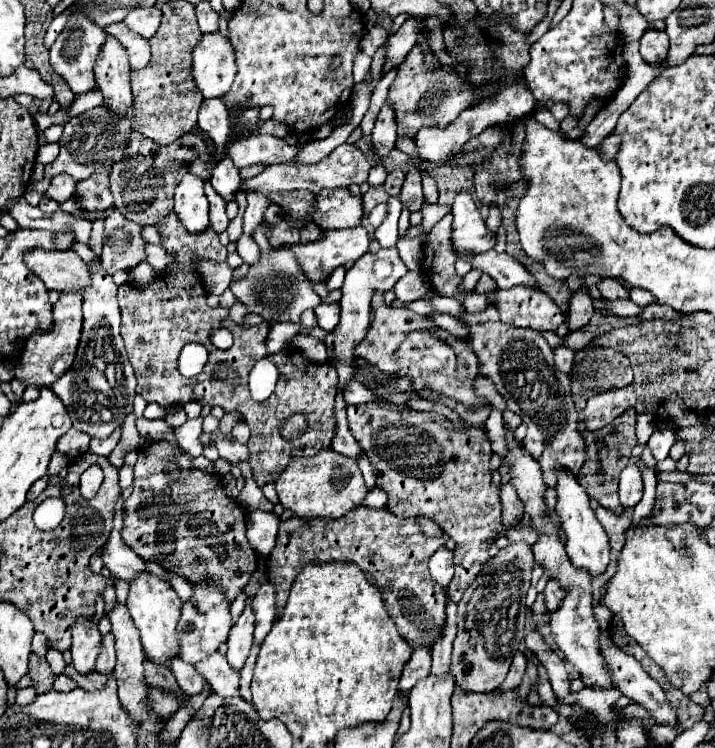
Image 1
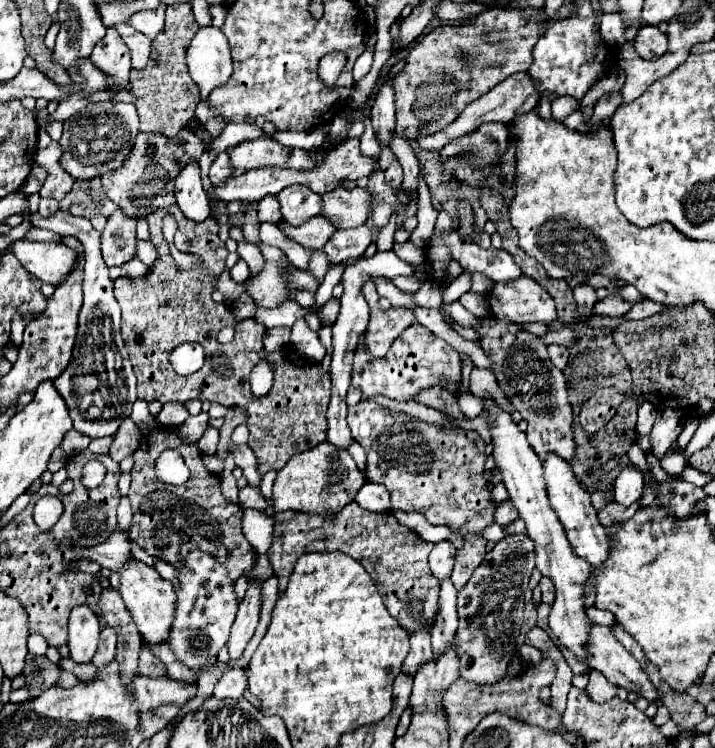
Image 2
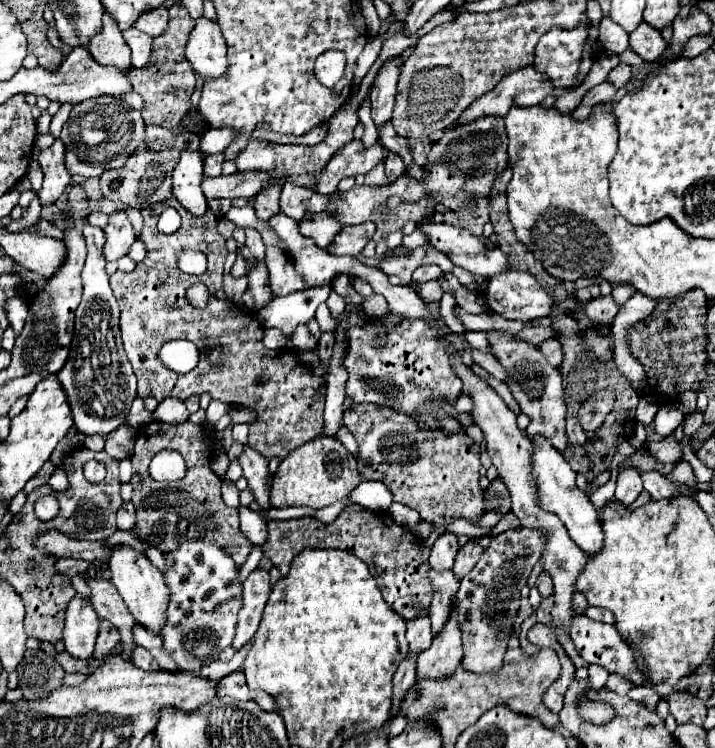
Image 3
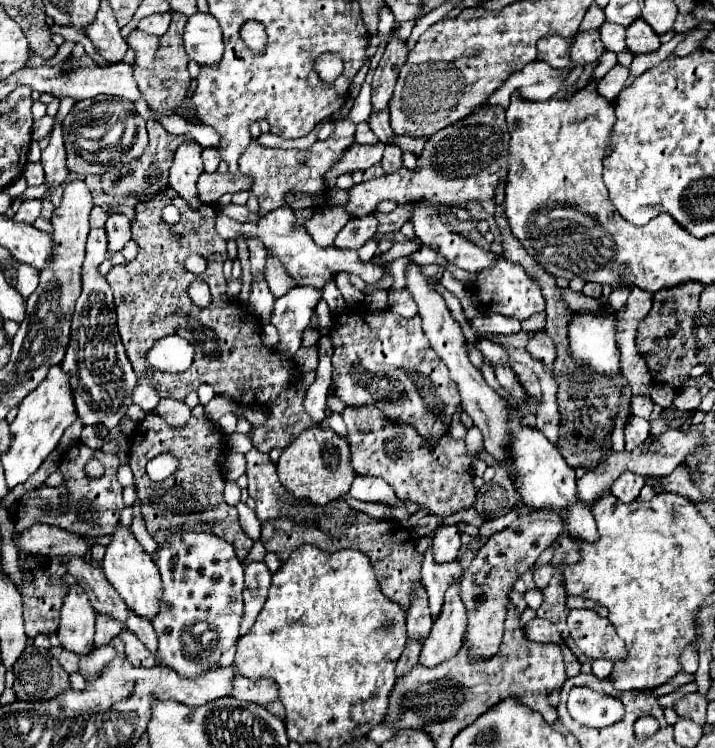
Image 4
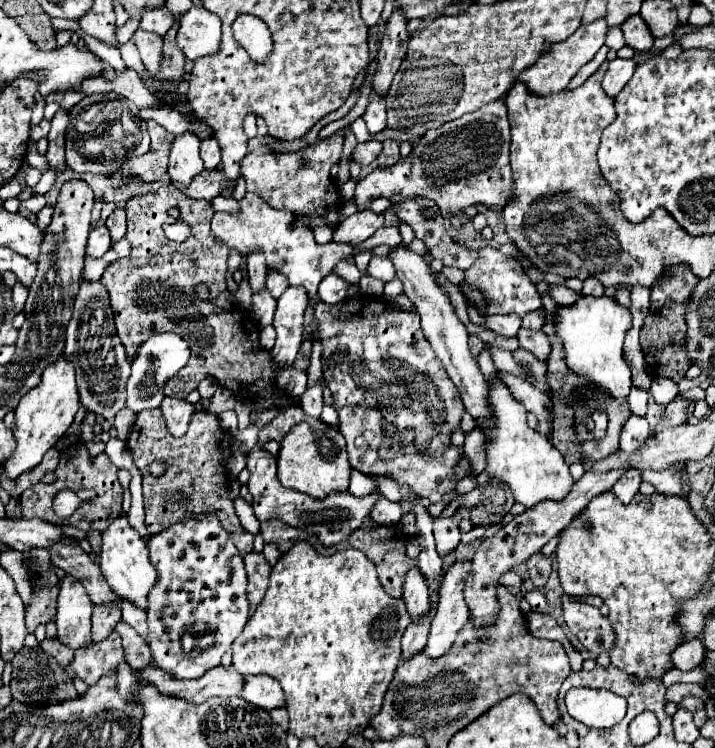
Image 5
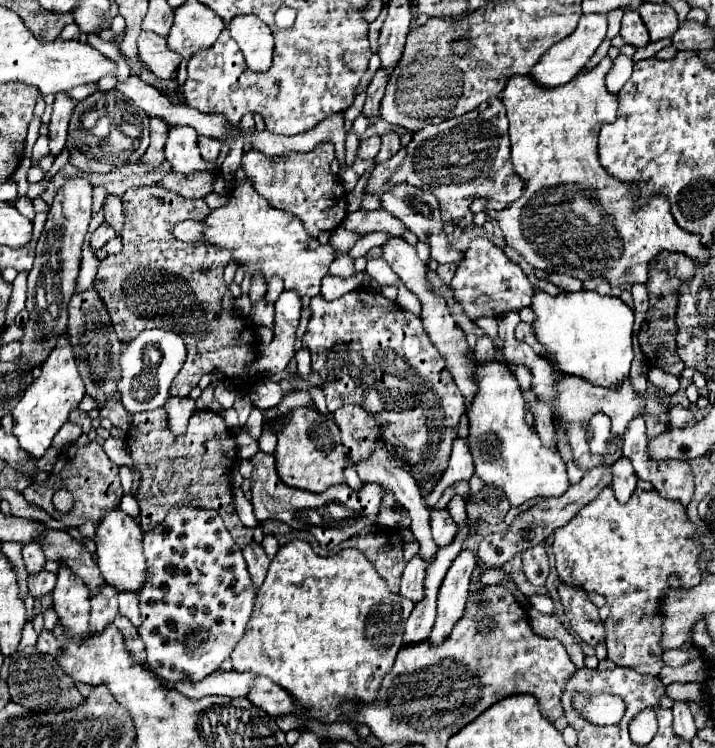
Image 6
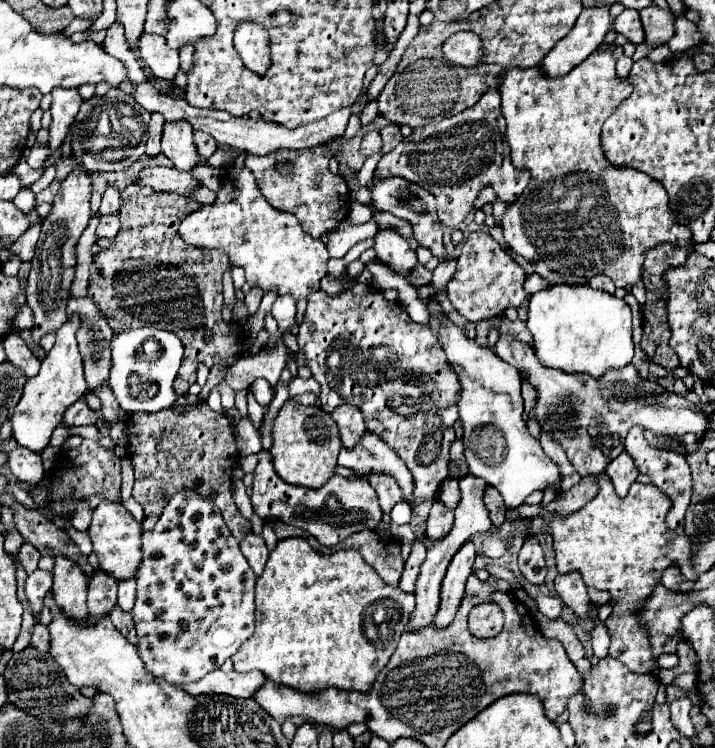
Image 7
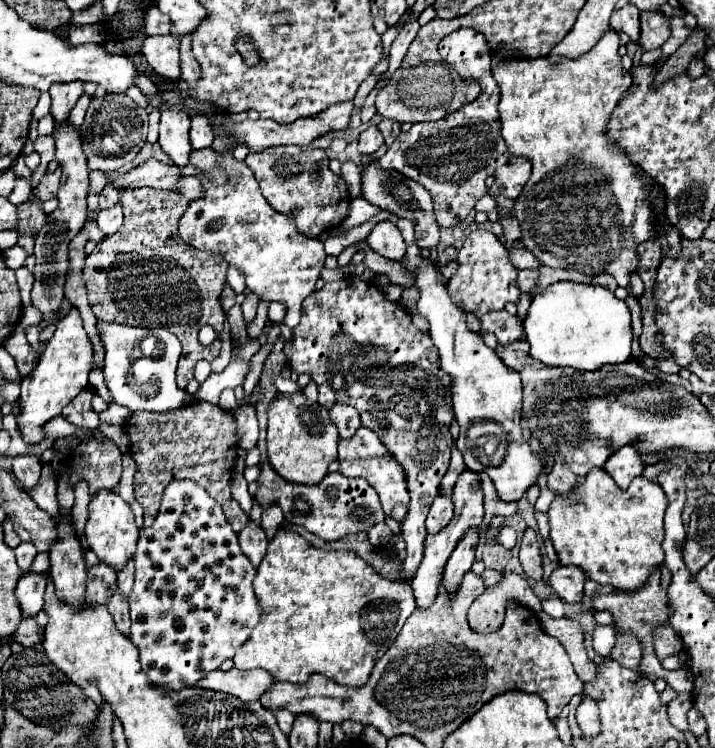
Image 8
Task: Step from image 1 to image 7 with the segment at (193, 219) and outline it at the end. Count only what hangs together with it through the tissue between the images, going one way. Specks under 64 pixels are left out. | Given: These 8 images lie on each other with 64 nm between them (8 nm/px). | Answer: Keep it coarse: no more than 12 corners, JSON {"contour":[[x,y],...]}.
{"contour":[[164,122],[162,152],[174,168],[198,164],[192,124]]}

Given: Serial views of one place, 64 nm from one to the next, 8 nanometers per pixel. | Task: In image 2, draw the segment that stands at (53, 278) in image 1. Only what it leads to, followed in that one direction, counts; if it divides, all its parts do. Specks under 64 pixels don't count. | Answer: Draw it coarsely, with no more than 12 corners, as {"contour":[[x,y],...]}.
{"contour":[[10,242],[32,276],[52,286],[76,252],[62,242]]}

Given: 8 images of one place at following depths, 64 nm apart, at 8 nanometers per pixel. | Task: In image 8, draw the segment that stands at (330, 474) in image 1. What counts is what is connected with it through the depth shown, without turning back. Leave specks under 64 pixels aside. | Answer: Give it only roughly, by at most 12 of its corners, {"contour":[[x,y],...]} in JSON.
{"contour":[[304,392],[268,408],[268,460],[288,482],[318,484],[336,426]]}

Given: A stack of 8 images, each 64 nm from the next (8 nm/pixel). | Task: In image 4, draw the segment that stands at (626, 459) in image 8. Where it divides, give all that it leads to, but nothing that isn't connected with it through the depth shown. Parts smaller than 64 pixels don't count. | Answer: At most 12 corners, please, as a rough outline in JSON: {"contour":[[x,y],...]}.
{"contour":[[624,472],[612,486],[612,494],[630,504],[638,498],[644,476]]}

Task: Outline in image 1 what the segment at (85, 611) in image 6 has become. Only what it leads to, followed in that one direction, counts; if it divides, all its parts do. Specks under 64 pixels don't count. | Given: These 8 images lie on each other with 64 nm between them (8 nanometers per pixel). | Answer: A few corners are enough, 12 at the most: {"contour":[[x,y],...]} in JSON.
{"contour":[[88,616],[72,626],[72,664],[92,672],[102,634]]}

